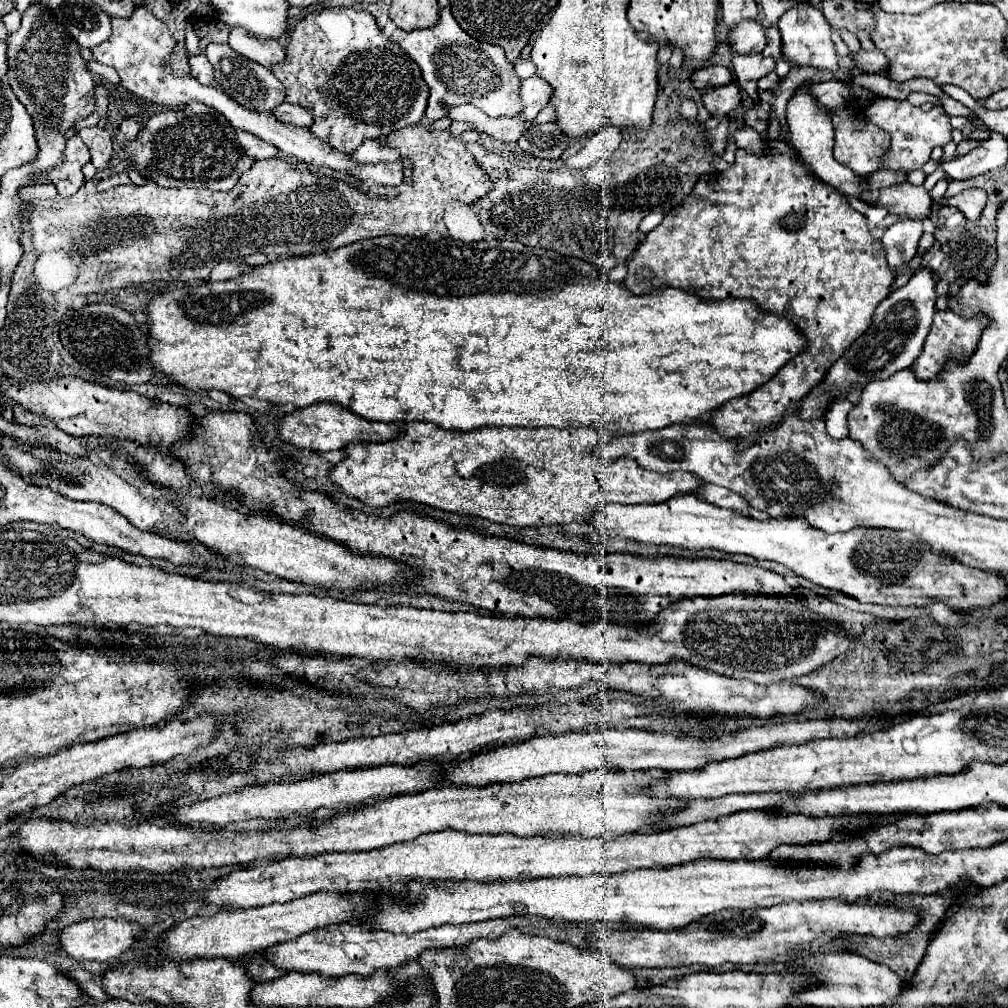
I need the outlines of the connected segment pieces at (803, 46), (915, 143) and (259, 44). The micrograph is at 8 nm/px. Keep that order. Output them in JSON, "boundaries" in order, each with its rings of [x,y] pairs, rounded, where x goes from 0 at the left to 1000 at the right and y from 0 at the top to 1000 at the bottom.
{"boundaries":[[[[791,4],[787,8],[783,8],[775,18],[773,18],[773,32],[775,32],[775,52],[777,58],[785,63],[785,65],[811,65],[813,68],[825,69],[828,79],[836,81],[843,89],[846,98],[850,99],[851,104],[859,106],[864,99],[872,97],[872,93],[868,93],[862,87],[856,85],[848,85],[844,73],[836,72],[831,68],[831,56],[828,52],[828,45],[824,42],[824,26],[820,24],[818,16],[814,14],[814,10],[807,4]]],[[[872,97],[864,101],[856,111],[854,119],[866,121],[874,129],[880,129],[884,133],[884,147],[880,155],[876,155],[876,167],[886,167],[886,169],[910,169],[914,167],[922,157],[924,149],[928,145],[938,145],[943,141],[943,123],[941,115],[936,113],[934,103],[926,105],[922,111],[916,111],[914,107],[902,103],[900,99],[884,99],[884,97]]],[[[229,28],[227,46],[239,56],[245,56],[247,60],[257,62],[259,65],[265,65],[265,67],[283,60],[283,46],[277,40],[251,36],[243,28]]]]}

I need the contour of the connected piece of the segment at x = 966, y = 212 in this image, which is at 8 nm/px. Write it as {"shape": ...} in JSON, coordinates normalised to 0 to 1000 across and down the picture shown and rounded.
{"shape":[[[959,187],[953,192],[938,198],[939,204],[949,206],[963,220],[967,220],[971,216],[973,208],[977,206],[977,200],[979,200],[979,192],[973,187]]]}

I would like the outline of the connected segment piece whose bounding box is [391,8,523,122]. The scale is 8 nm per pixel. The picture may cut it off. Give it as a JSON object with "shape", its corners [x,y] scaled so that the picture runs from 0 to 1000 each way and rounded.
{"shape":[[[445,8],[436,12],[436,24],[420,30],[392,30],[388,36],[418,67],[420,79],[426,85],[426,105],[422,109],[424,121],[438,119],[447,107],[469,103],[483,115],[513,115],[519,109],[515,99],[515,83],[509,63],[501,58],[499,48],[467,38],[449,18]]]}

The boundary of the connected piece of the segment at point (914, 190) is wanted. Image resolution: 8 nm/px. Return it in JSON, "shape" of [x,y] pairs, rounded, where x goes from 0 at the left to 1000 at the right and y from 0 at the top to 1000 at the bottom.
{"shape":[[[898,181],[892,185],[876,187],[872,190],[868,204],[880,206],[884,212],[898,212],[900,216],[916,218],[922,214],[924,196],[916,185],[906,185],[906,183]]]}

